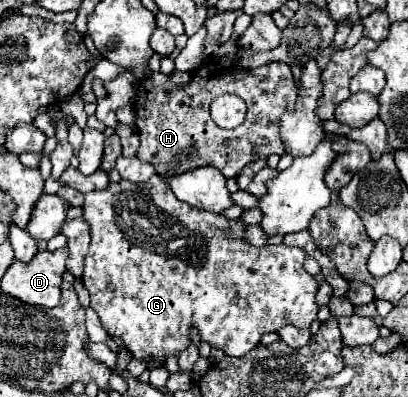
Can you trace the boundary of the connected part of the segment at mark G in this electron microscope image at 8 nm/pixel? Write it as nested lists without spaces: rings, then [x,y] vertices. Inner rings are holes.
[[[154,175],[150,177],[150,181],[138,185],[138,183],[130,183],[120,179],[118,183],[110,183],[106,189],[100,191],[92,191],[84,195],[84,219],[90,225],[90,249],[88,255],[84,259],[84,273],[82,273],[82,283],[90,293],[90,307],[98,313],[102,327],[106,329],[106,333],[110,337],[122,339],[126,349],[132,353],[132,357],[136,359],[158,359],[158,361],[166,361],[166,357],[170,355],[180,355],[182,349],[186,349],[186,345],[190,345],[190,325],[196,325],[200,331],[202,341],[208,341],[212,347],[222,349],[226,355],[232,357],[242,357],[244,353],[248,353],[250,349],[254,349],[260,343],[260,337],[264,333],[272,333],[278,331],[282,325],[294,325],[298,329],[308,329],[310,323],[316,319],[318,313],[318,305],[316,305],[316,291],[318,285],[314,281],[314,277],[310,273],[306,273],[302,269],[302,263],[306,259],[306,253],[302,253],[302,249],[290,249],[286,245],[268,245],[268,247],[250,247],[244,241],[244,229],[246,225],[242,225],[242,221],[236,219],[226,219],[224,215],[214,215],[214,213],[206,213],[200,209],[194,209],[182,201],[178,201],[174,197],[174,193],[170,193],[170,187],[166,187],[166,183]]]

